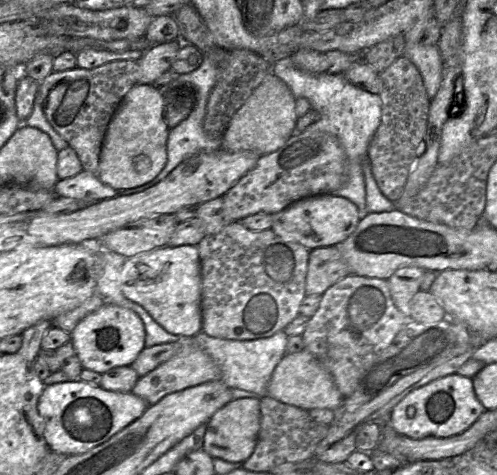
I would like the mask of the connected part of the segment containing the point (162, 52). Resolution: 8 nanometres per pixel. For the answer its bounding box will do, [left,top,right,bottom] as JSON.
[137,40,182,84]

